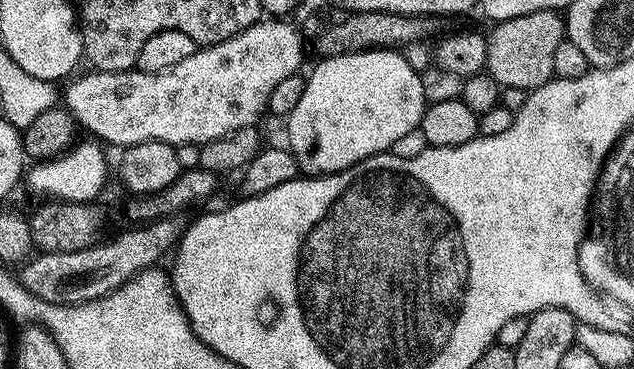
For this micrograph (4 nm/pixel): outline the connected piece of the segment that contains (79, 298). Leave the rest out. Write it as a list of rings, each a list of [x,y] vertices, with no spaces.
[[[178,211],[176,214],[167,214],[162,218],[153,219],[144,225],[132,228],[116,237],[114,240],[98,243],[88,249],[80,249],[79,252],[56,252],[39,253],[29,259],[23,267],[24,272],[20,274],[21,281],[34,294],[46,299],[49,302],[74,305],[75,302],[86,302],[88,299],[102,298],[116,288],[128,281],[132,275],[138,274],[144,269],[155,267],[164,254],[173,251],[186,234],[190,223],[191,215],[187,211]]]

